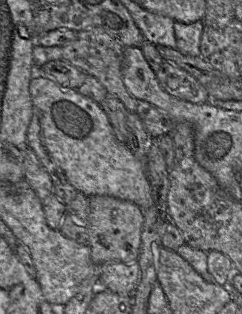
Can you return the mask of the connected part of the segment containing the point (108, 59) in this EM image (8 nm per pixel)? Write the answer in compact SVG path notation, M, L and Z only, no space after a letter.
M93 27L79 31L75 40L62 46L62 60L69 62L95 77L106 88L109 95L119 99L129 112L141 113L142 103L126 89L122 79L124 46L102 28Z

